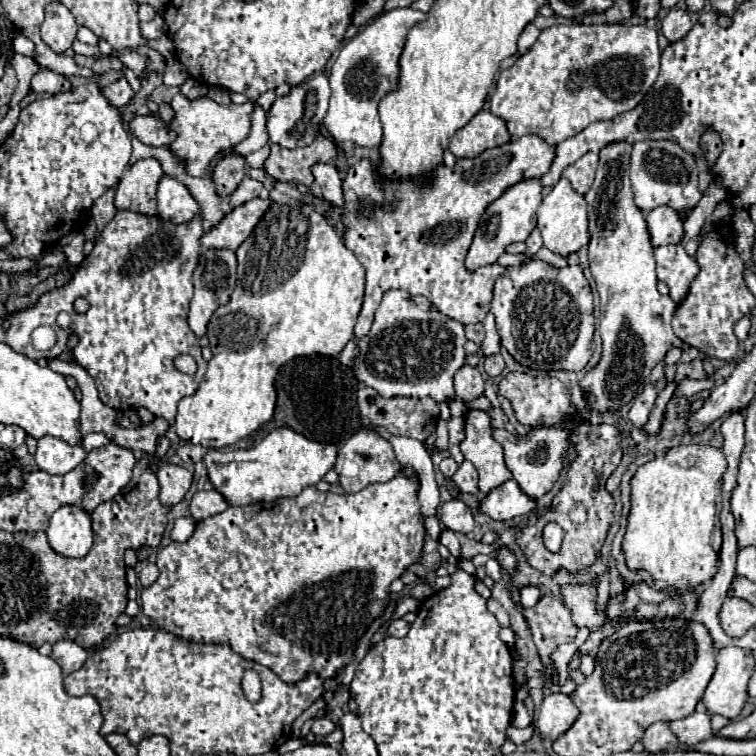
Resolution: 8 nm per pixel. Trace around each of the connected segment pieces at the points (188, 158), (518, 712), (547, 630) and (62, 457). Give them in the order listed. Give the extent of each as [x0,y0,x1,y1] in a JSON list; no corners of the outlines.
[[170,93,252,177],[511,700,532,729],[520,597,578,667],[36,435,86,475]]

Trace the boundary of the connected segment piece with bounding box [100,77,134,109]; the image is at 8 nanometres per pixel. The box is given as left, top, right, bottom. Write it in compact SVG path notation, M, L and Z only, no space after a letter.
M122 77L122 79L118 79L116 83L112 83L112 85L106 85L106 87L102 87L100 89L102 91L102 95L108 99L108 103L112 105L112 107L124 107L132 97L134 97L134 91L132 91L132 87L128 85L128 81Z

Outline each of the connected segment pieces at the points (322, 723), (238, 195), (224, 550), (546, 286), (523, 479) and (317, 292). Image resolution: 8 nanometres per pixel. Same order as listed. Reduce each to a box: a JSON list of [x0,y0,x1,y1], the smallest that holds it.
[[312,717,336,737],[230,175,268,207],[140,469,424,683],[490,261,594,371],[494,411,580,499],[174,203,364,449]]

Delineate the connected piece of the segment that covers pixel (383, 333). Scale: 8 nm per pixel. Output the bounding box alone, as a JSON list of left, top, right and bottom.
[352,289,466,417]

